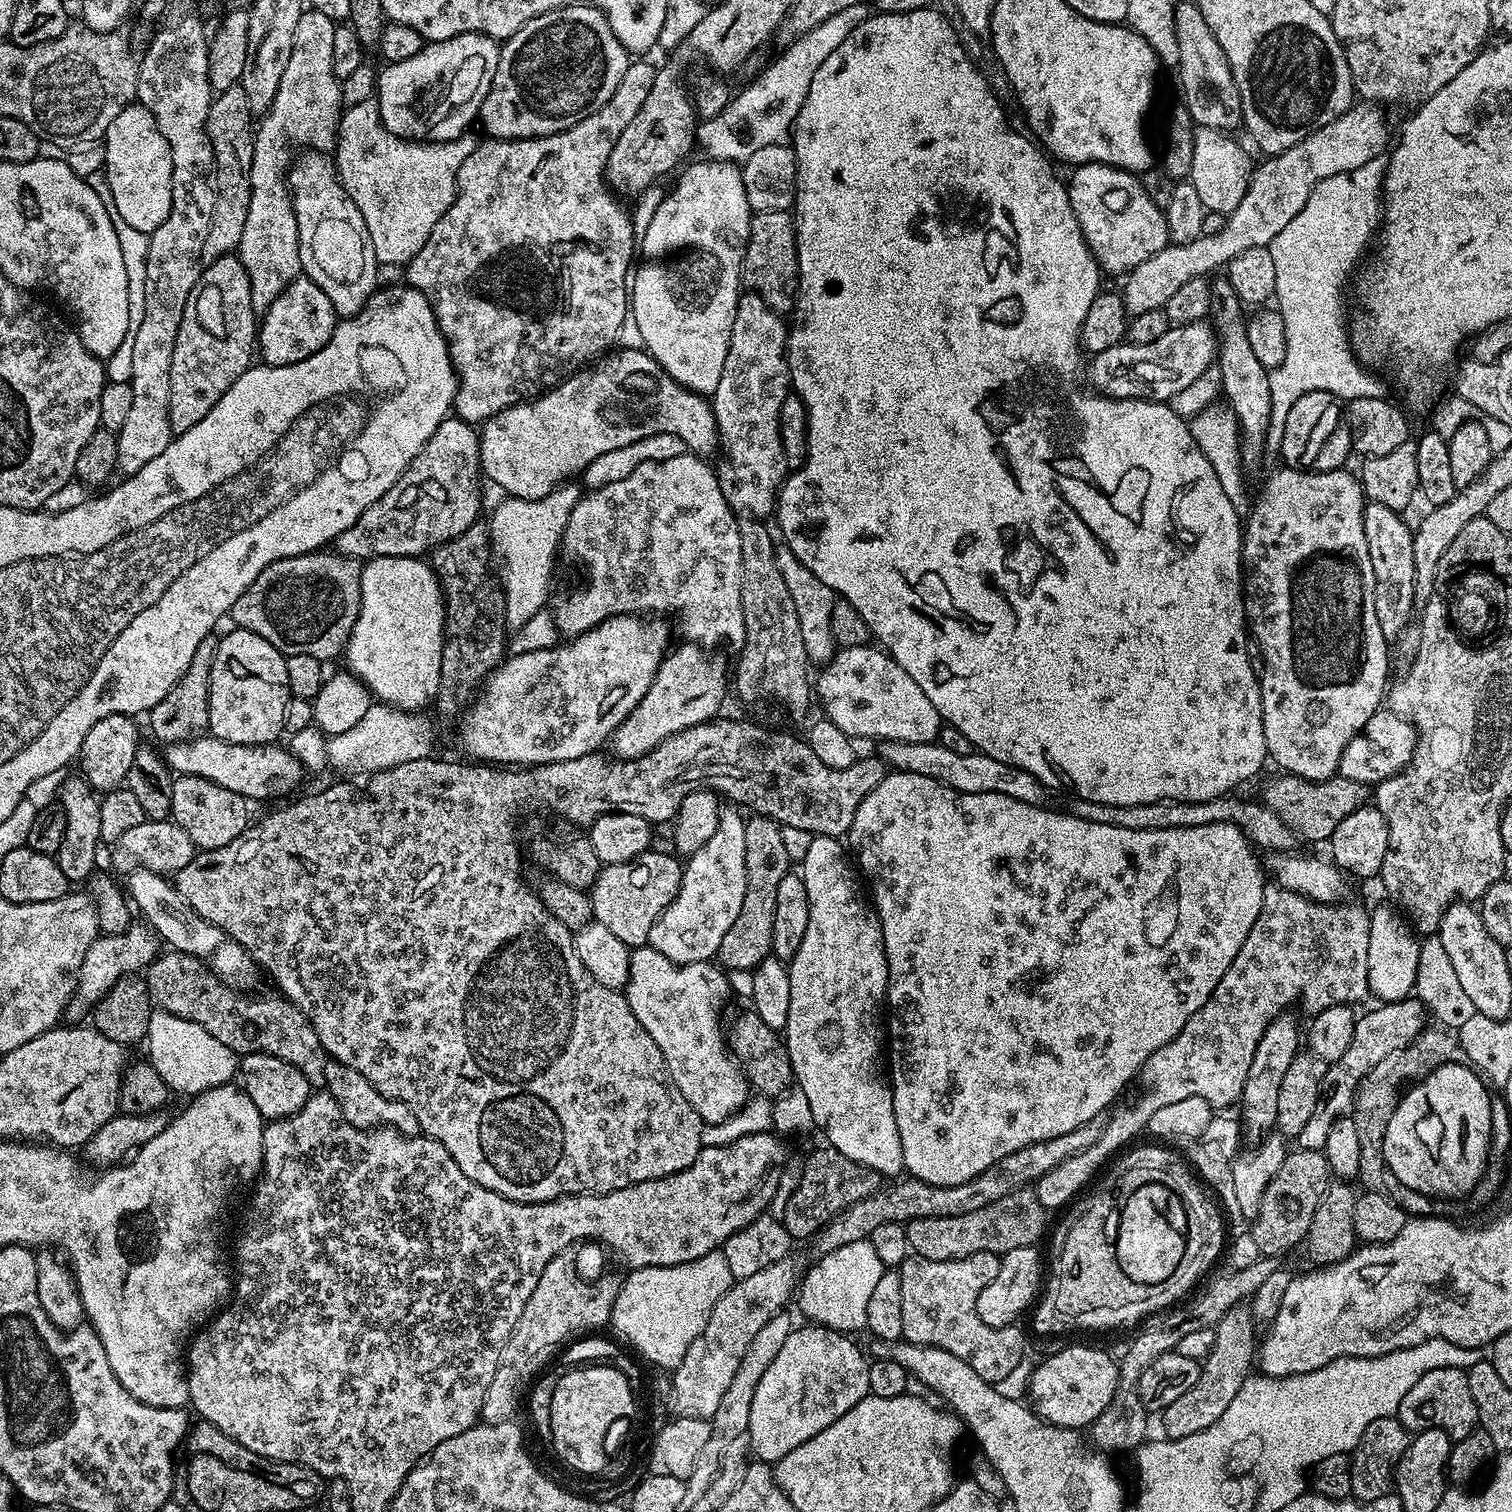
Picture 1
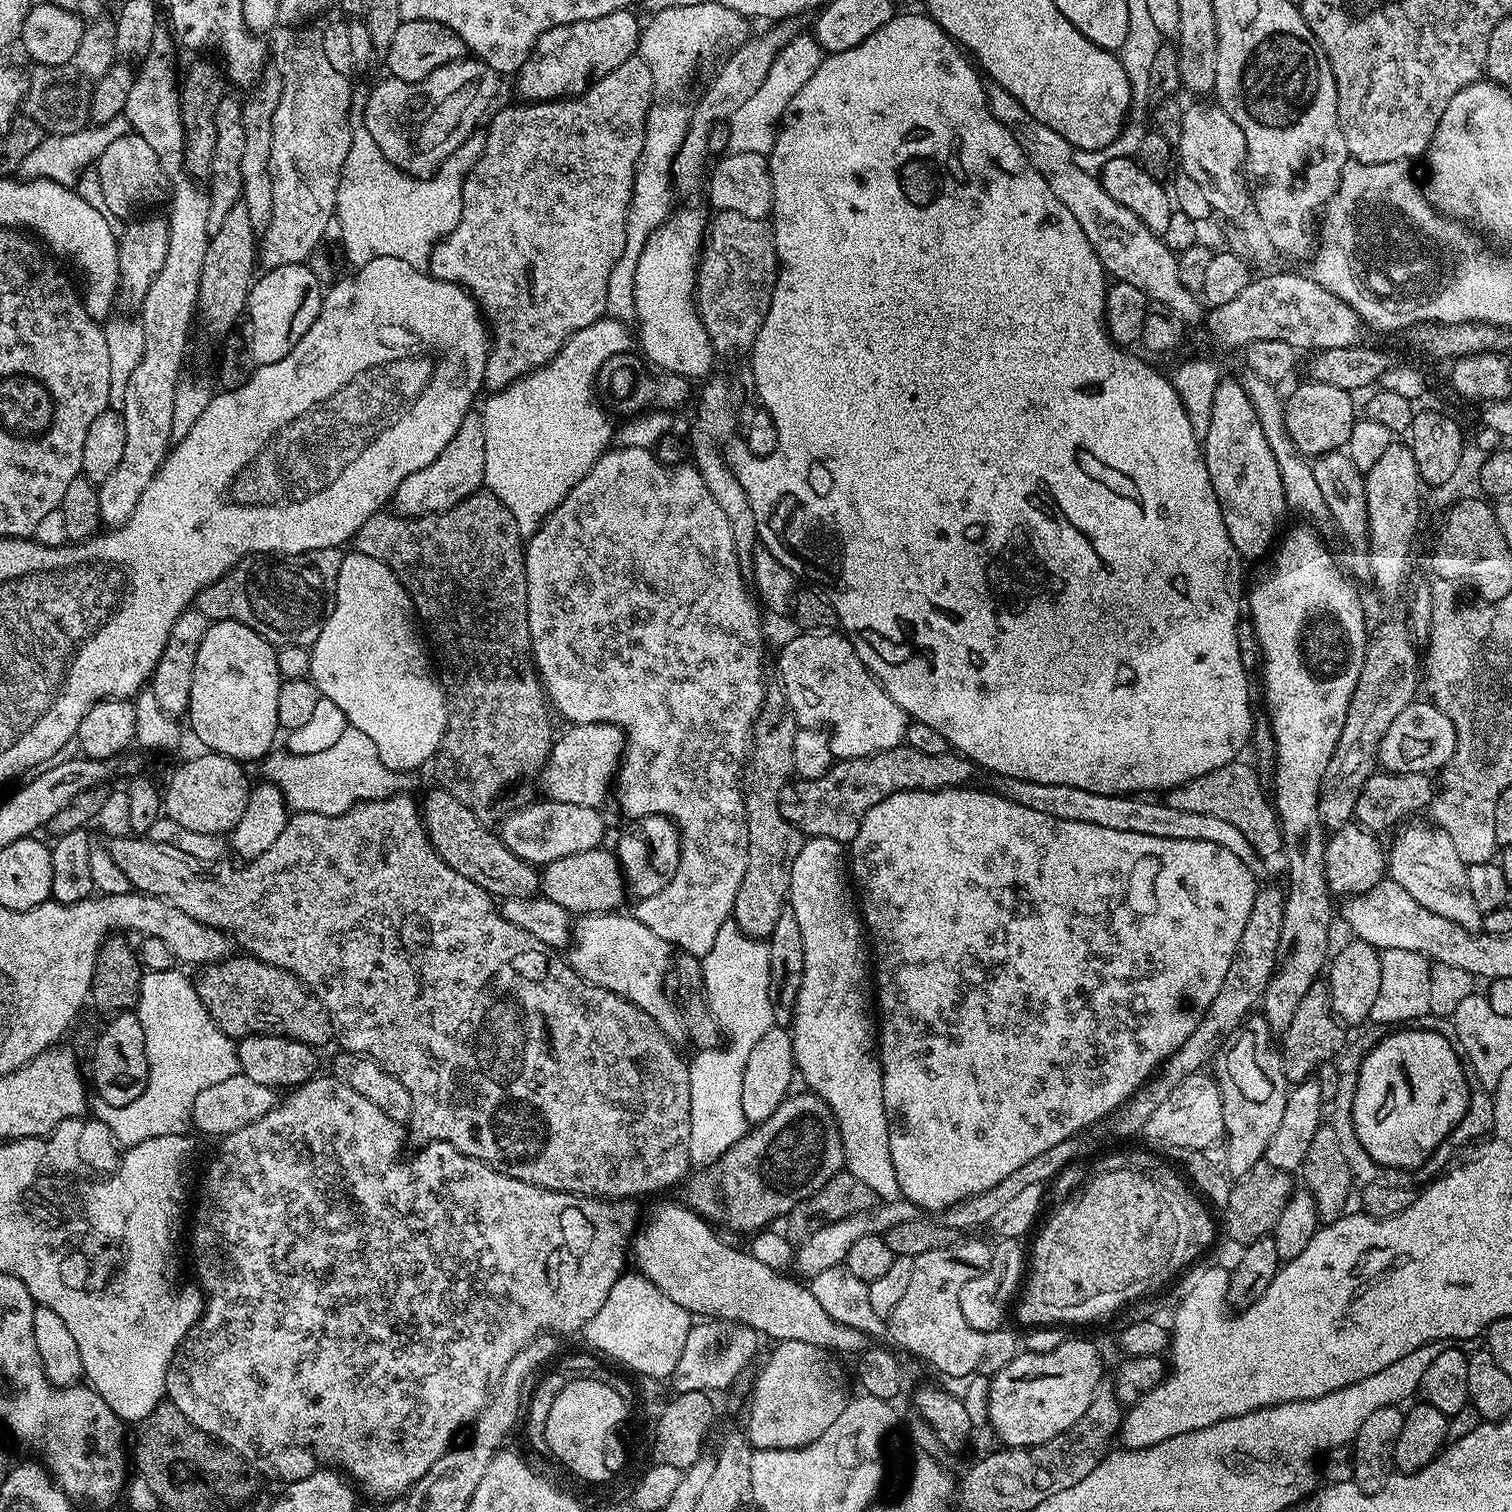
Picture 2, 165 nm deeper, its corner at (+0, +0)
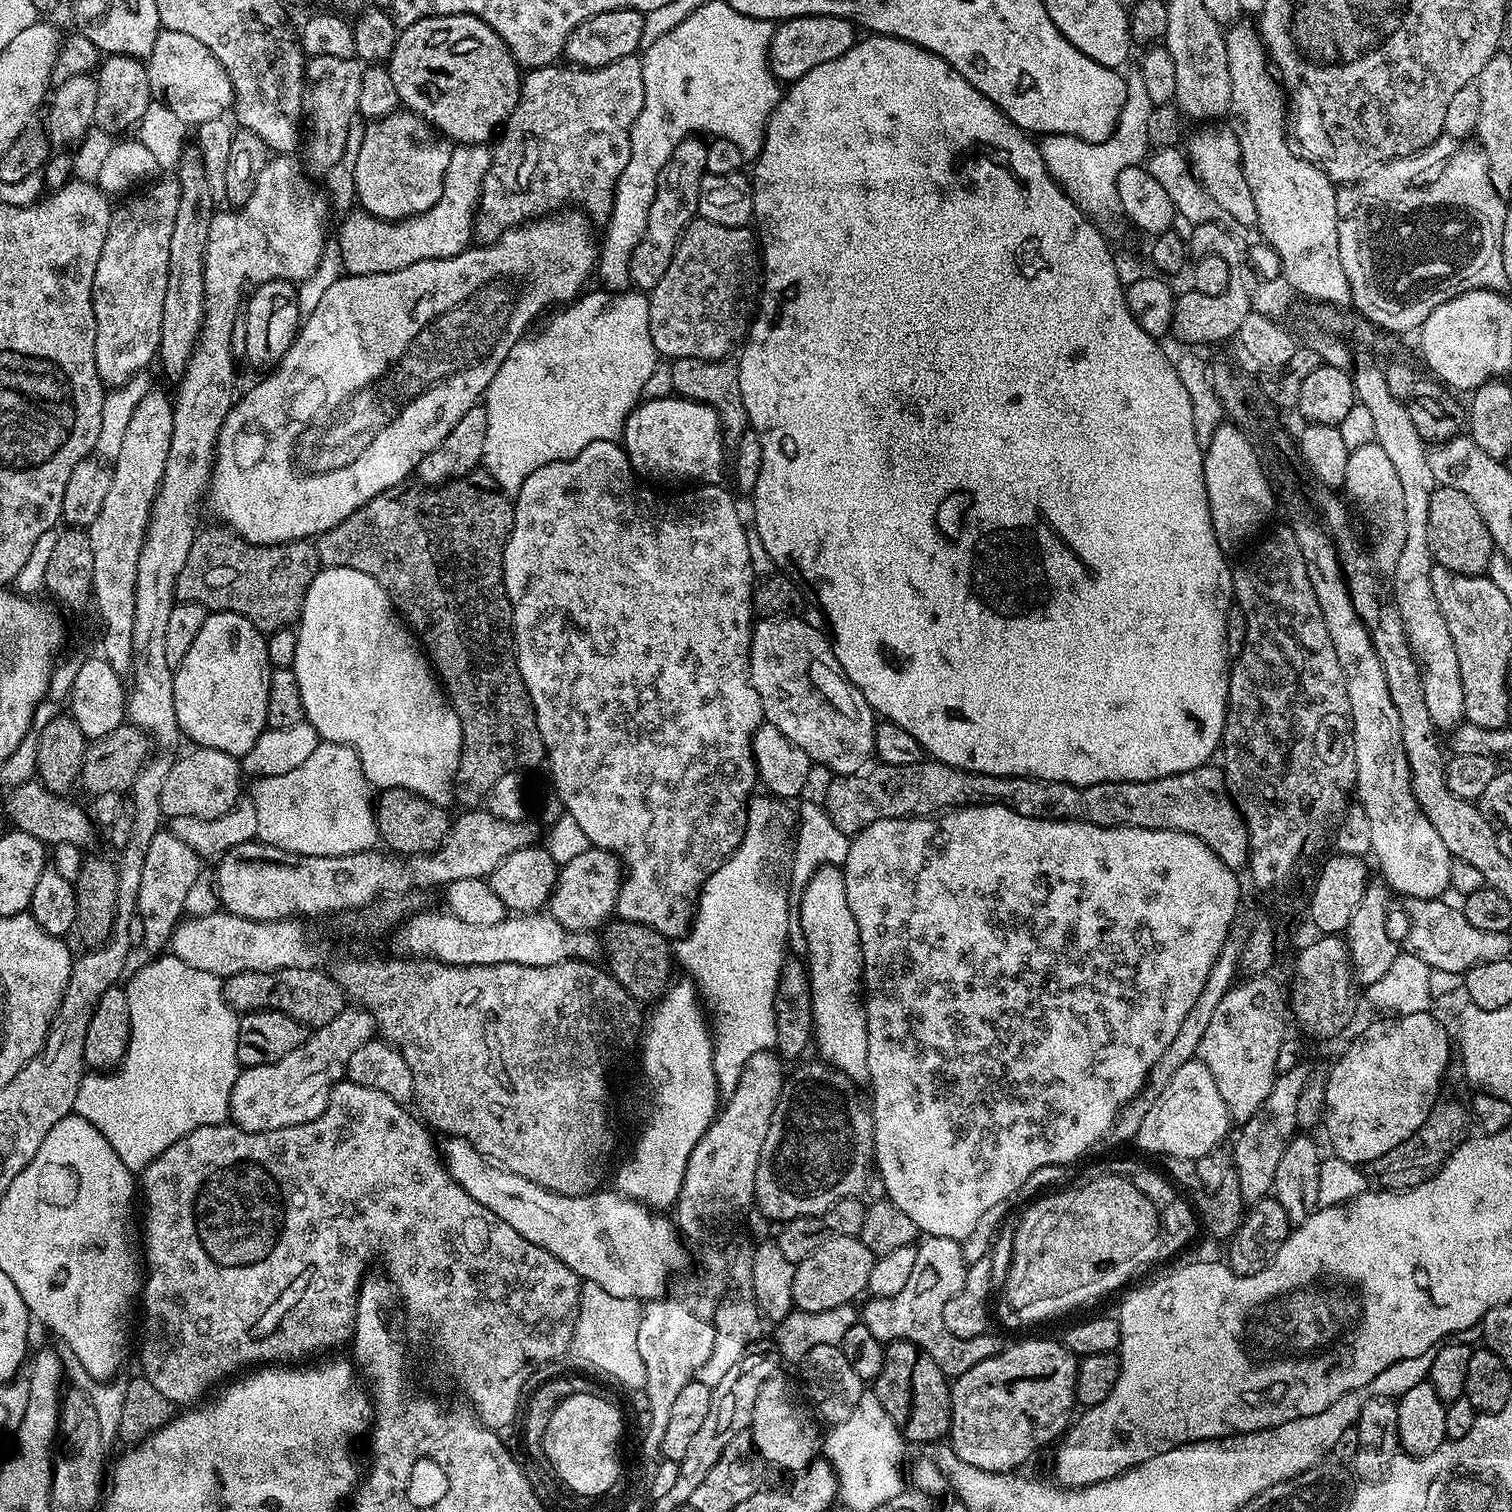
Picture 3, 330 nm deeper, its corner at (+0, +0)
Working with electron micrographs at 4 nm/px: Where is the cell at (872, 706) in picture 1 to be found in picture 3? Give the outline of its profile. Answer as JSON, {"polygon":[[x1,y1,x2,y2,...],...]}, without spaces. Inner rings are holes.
{"polygon":[[794,615,755,621,750,650,752,685,762,698,767,723,806,750,813,765,825,764,836,776,851,776,873,759,878,717,864,695,844,677,831,639,800,619]]}

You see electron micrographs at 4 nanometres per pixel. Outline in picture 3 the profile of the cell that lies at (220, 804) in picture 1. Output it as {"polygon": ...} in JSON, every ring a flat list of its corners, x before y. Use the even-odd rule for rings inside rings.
{"polygon":[[199,746,191,749,184,757,173,759,170,774,162,785,162,810,171,818,218,818,226,814,241,799,240,780,242,764,239,759,222,750,210,750]]}

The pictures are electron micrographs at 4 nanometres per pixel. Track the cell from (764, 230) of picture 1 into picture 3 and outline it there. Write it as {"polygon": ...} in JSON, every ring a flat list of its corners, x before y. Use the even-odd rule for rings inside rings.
{"polygon":[[693,220,676,245,666,274,647,293,650,338,657,353,672,360,731,357,747,337,761,291,762,256,753,229]]}

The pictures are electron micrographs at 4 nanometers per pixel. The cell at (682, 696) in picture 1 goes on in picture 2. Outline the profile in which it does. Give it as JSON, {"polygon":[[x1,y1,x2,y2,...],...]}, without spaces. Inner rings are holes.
{"polygon":[[573,724,564,732,555,737,552,752,548,756,548,763,542,769,544,780,543,795,549,800,558,802,574,802,574,806,590,806,600,808,603,800,610,796,610,789,614,784,614,777,624,758,626,737,624,729,617,724]]}

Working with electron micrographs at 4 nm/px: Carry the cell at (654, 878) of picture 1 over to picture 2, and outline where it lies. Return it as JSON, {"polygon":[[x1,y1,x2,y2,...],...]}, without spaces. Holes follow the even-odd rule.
{"polygon":[[603,847,586,850,582,854,570,854,543,865,542,894,547,900,558,902,570,914,589,912,614,912,626,895,626,881,620,861]]}

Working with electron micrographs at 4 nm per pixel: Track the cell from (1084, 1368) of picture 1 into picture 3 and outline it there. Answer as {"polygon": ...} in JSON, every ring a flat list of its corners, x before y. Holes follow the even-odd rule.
{"polygon":[[1059,1339,1056,1340,1020,1340,1017,1344,1005,1347,996,1356,986,1358,986,1362,978,1362,978,1366,970,1366,966,1374,955,1377,951,1381,950,1391,952,1394,952,1426,950,1429,950,1443,961,1458,978,1466,978,1470,987,1472,1011,1472,1019,1469,1019,1464,1024,1464,1039,1448,1044,1448,1048,1443,1059,1441,1065,1435,1070,1421,1073,1419,1074,1405,1076,1404,1076,1369,1078,1367,1077,1357,1065,1348]]}

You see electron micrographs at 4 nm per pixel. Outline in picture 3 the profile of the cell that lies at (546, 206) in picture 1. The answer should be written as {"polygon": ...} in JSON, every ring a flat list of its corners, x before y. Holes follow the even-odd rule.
{"polygon":[[633,54,626,58,618,58,618,62,607,64,601,68,582,68,579,66,560,68,561,65,555,63,547,64,545,68,533,68,523,73,520,81,520,101,518,106,514,106,510,118,504,123,504,127,500,129,498,139,491,145,492,165,480,187,480,203,476,206,476,219,474,221,474,236,480,244,493,244,502,233,515,228,517,224,523,224,553,212,559,212,567,209,569,206,583,212,589,220,597,225,607,225,608,215,612,213,616,183,618,178,622,178,622,170,626,170,626,162,630,160,632,127,638,118,638,114,644,108,642,66,640,62,641,57]]}

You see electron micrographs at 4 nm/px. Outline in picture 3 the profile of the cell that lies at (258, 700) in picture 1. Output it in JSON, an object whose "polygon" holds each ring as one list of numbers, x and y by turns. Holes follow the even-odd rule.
{"polygon":[[209,611,206,622,202,622,202,630,198,630,198,635,194,638,193,644,190,645,190,650,186,654,186,658,182,658,182,662,173,671,174,678,174,714,178,718,178,726,181,733,185,737,188,736,193,741,193,745,209,748,210,750,222,750,226,754,243,758,247,752,254,746,254,742,258,742,258,738,268,728,268,719,266,718,266,706,270,702,270,678,272,677,272,663,266,654,266,646,268,645,265,633,260,631,251,624,247,618,240,613,230,612,213,612]]}

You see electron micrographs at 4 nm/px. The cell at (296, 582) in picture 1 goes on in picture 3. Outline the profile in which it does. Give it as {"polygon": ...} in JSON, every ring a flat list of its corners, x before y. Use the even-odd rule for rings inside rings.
{"polygon":[[224,524,204,527,192,540,186,566,176,579,176,594,181,601,193,600,213,612,240,613,264,633,293,625,300,617,305,590,320,569,315,545,308,540,280,544,256,544,244,540]]}

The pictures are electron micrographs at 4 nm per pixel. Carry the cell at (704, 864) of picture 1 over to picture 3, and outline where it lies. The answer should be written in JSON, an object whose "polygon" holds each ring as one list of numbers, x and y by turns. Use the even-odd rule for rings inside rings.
{"polygon":[[614,440,590,442,590,446,586,446,586,450,582,450,569,460,555,460,546,466,538,466,538,470,534,470,534,474,530,474,530,478,526,478,526,482,522,482,520,489,514,493,512,532,504,541,504,585,506,586,506,594,512,603,512,635,516,650,516,665,522,674,526,690,530,694,530,702,534,706,538,730,544,739,546,764,547,767,552,767,553,786,551,787,561,800,563,811,572,816,574,822,578,822,578,826,582,826,582,834,586,834,589,845,593,848,605,848,606,851,613,852,626,869,620,881,620,893,617,896,615,915,622,920,650,926,661,932,663,936,679,938,685,936,692,926,692,918,696,911,696,902,700,899,702,886,714,874,714,870,718,870,718,866,722,866,725,860,734,854,734,850,742,842,748,821,748,802,754,795,752,787,757,787,758,784,756,760,752,757,752,733,765,723,765,718,762,710,762,698,758,698,758,690,754,690,750,674,750,650,752,649,752,629,754,627,752,594,758,577,752,571,750,546,746,546,748,528,746,523,744,524,743,518,740,517,735,502,732,501,733,493,731,491,728,493,720,484,702,484,689,487,692,488,689,492,680,492,677,496,659,496,658,493,651,492,648,488,640,488,639,483,641,484,641,481,632,468,628,455,624,453,623,447]]}

